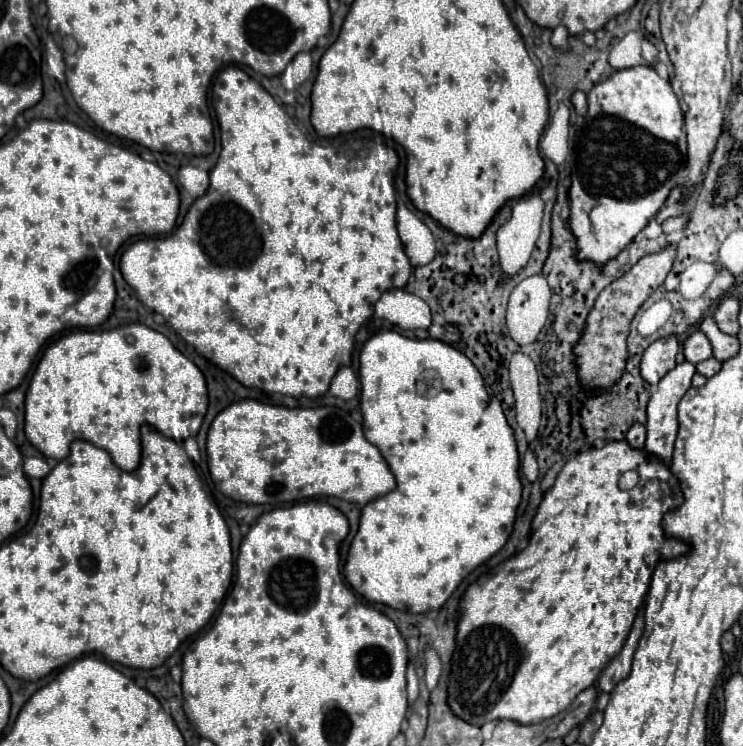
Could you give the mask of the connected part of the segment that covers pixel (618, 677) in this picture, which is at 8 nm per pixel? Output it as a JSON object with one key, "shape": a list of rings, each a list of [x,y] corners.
{"shape":[[[643,608],[639,610],[635,622],[633,622],[633,628],[631,628],[631,634],[623,646],[623,650],[609,662],[609,666],[603,670],[597,686],[601,692],[611,692],[623,678],[627,678],[627,674],[631,672],[631,660],[633,660],[633,652],[637,648],[637,642],[641,638],[641,632],[643,632]]]}

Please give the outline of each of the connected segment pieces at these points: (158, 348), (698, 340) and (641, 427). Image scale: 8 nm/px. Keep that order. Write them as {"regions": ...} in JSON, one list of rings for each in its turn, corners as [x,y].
{"regions":[[[[131,324],[115,330],[77,330],[55,340],[31,378],[25,396],[25,434],[29,442],[47,458],[63,460],[69,454],[73,440],[87,440],[107,450],[113,462],[127,472],[133,472],[141,462],[141,426],[147,424],[163,436],[185,442],[197,436],[197,430],[207,412],[207,386],[201,370],[185,358],[163,334]]],[[[697,330],[693,332],[685,342],[683,342],[683,352],[685,352],[685,360],[693,362],[693,364],[699,364],[707,358],[713,356],[713,350],[711,350],[711,342],[709,338],[703,334],[703,330]]],[[[635,422],[635,426],[631,426],[631,430],[627,432],[625,438],[633,448],[643,448],[645,446],[645,424]]]]}

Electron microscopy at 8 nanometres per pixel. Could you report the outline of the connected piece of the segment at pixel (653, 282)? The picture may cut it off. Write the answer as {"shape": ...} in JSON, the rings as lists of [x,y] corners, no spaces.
{"shape":[[[667,246],[659,254],[649,254],[643,256],[629,272],[625,272],[619,280],[611,282],[603,292],[599,294],[585,326],[585,334],[581,342],[573,348],[577,354],[577,364],[579,364],[579,382],[585,390],[593,388],[609,388],[613,382],[619,380],[625,368],[627,360],[627,334],[629,334],[629,324],[641,304],[661,286],[665,276],[669,274],[675,258],[675,248]]]}

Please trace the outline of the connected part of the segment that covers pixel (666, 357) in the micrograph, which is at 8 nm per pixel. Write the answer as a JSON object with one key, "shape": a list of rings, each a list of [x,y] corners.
{"shape":[[[665,336],[655,340],[641,358],[641,376],[651,386],[657,384],[671,368],[675,368],[675,356],[679,350],[677,336]]]}

